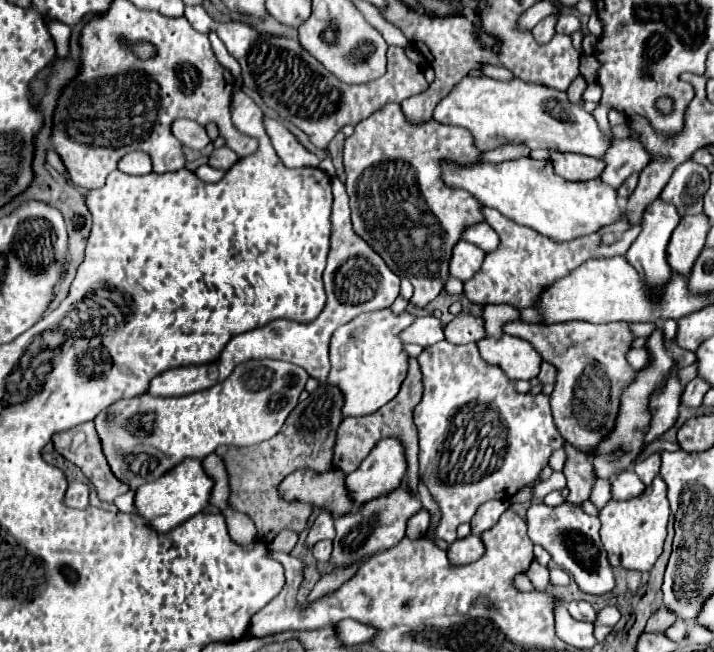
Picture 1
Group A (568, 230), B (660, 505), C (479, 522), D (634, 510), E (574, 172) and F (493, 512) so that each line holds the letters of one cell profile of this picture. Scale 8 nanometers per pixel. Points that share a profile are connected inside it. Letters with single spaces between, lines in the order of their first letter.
A
B D
C F
E

